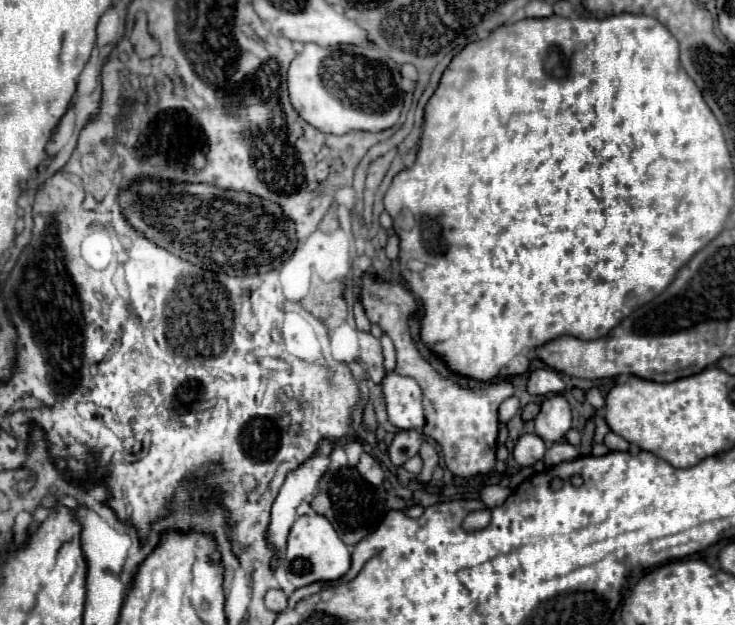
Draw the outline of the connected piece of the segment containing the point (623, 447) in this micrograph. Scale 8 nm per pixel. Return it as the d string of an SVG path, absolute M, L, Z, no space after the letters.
M608 433L606 439L604 439L604 443L606 443L606 447L608 447L610 451L628 451L628 441L622 439L622 437L616 435L616 433Z

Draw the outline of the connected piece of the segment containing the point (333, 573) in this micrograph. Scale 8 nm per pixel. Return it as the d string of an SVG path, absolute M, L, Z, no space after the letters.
M314 511L296 519L288 533L288 545L284 555L284 571L294 587L304 587L314 581L334 581L340 579L350 569L350 549L340 541L338 533L330 521Z

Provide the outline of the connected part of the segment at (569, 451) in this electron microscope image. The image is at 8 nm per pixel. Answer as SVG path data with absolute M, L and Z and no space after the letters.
M566 441L557 442L546 451L544 463L551 468L558 463L572 460L579 456L578 450Z

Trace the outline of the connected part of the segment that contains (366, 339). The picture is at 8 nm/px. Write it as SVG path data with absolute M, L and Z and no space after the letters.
M360 333L360 361L366 365L370 379L380 385L386 369L384 369L384 355L380 341L370 333Z

